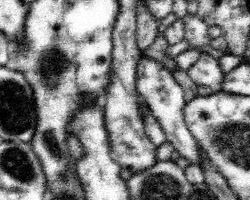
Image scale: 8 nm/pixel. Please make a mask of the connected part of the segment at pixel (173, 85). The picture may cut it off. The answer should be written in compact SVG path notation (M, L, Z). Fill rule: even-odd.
M151 58L141 59L138 63L137 69L137 86L136 89L143 100L149 107L151 115L165 130L168 141L173 145L182 157L188 159L190 164L199 164L200 157L198 154L198 147L195 137L189 130L188 124L185 120L185 107L187 105L183 87L179 81L174 77L174 73L168 71L161 63L154 61Z

